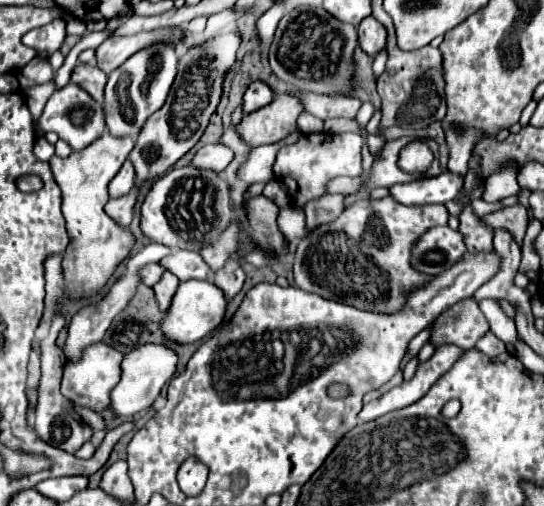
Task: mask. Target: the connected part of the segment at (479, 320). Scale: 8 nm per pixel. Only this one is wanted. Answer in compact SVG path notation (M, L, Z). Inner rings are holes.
M472 299L456 303L432 325L432 341L438 345L454 343L462 349L472 349L474 343L488 331L486 317Z

